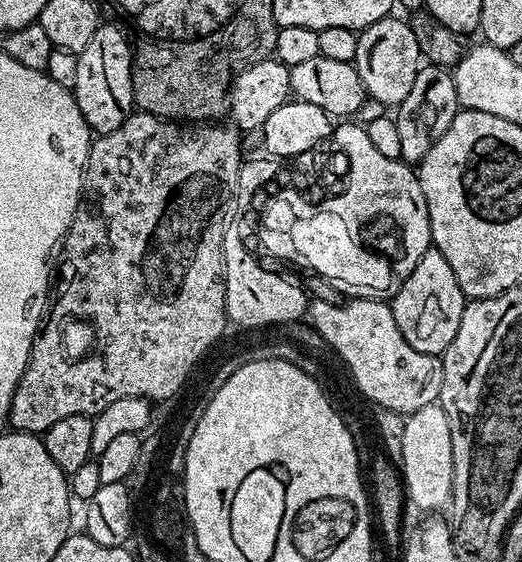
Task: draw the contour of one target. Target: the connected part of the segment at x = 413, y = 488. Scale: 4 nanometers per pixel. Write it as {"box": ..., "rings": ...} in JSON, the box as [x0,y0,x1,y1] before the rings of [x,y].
{"box":[399,404,453,512],"rings":[[[440,404],[419,408],[405,419],[406,428],[403,429],[403,456],[399,469],[405,483],[405,493],[408,501],[413,502],[421,510],[441,512],[450,505],[453,497],[453,453],[451,452],[451,424],[447,424],[447,412],[443,412]]]}

